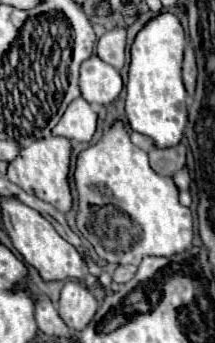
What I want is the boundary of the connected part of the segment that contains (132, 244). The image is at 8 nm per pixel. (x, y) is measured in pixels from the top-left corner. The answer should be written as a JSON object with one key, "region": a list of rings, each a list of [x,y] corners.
{"region":[[[122,122],[106,130],[98,144],[78,154],[74,176],[80,192],[78,230],[102,260],[138,266],[144,256],[174,256],[192,246],[192,214],[178,202],[172,178],[162,178],[150,168],[146,152],[130,142]]]}

